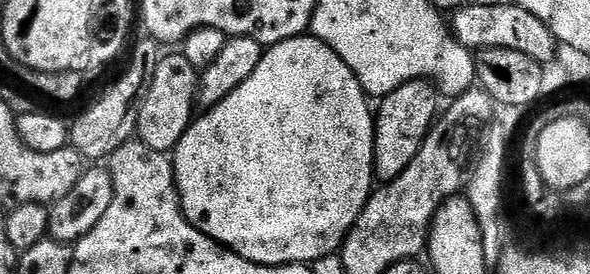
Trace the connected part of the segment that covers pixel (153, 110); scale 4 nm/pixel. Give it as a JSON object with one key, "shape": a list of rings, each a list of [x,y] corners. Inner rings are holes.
{"shape":[[[181,52],[163,53],[150,71],[150,81],[133,115],[134,134],[137,141],[148,144],[161,154],[170,154],[175,144],[182,139],[196,114],[196,97],[198,94],[199,67],[188,64]]]}

